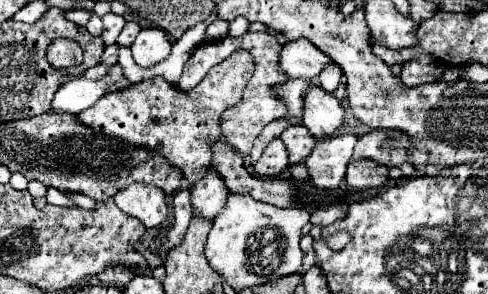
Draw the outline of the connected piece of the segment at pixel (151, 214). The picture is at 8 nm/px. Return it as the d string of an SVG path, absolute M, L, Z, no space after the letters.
M130 184L130 188L114 196L114 202L122 212L138 218L146 228L162 224L168 216L166 196L152 184Z

